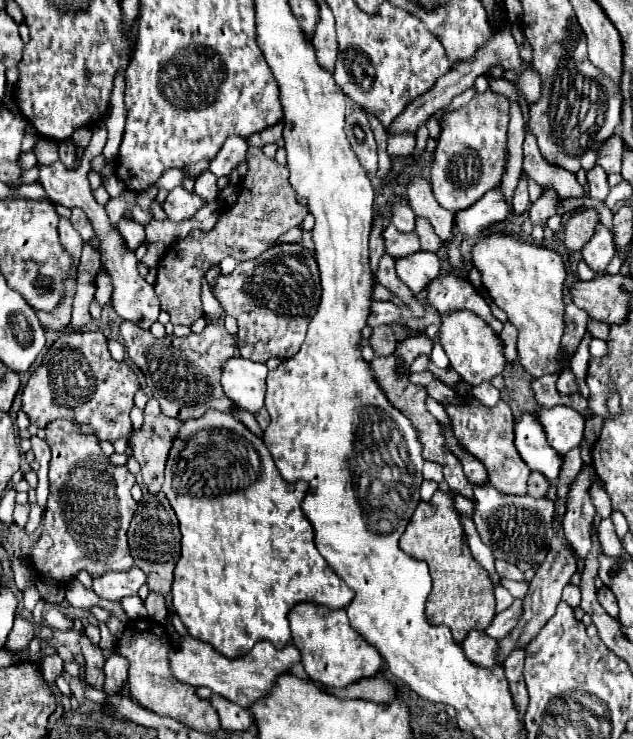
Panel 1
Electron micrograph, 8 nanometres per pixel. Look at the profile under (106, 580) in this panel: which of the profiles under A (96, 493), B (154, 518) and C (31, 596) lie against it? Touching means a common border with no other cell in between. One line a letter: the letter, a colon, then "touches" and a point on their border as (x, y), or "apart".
A: touches (114, 571)
B: touches (143, 572)
C: apart

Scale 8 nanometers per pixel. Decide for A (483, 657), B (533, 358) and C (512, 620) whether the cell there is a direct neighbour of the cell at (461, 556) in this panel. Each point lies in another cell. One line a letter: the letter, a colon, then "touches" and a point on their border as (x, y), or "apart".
A: touches (469, 631)
B: apart
C: touches (491, 621)

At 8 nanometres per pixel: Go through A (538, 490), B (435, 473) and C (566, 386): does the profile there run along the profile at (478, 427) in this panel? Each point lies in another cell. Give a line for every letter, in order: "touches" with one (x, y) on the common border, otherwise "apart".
A: touches (527, 483)
B: apart
C: apart

